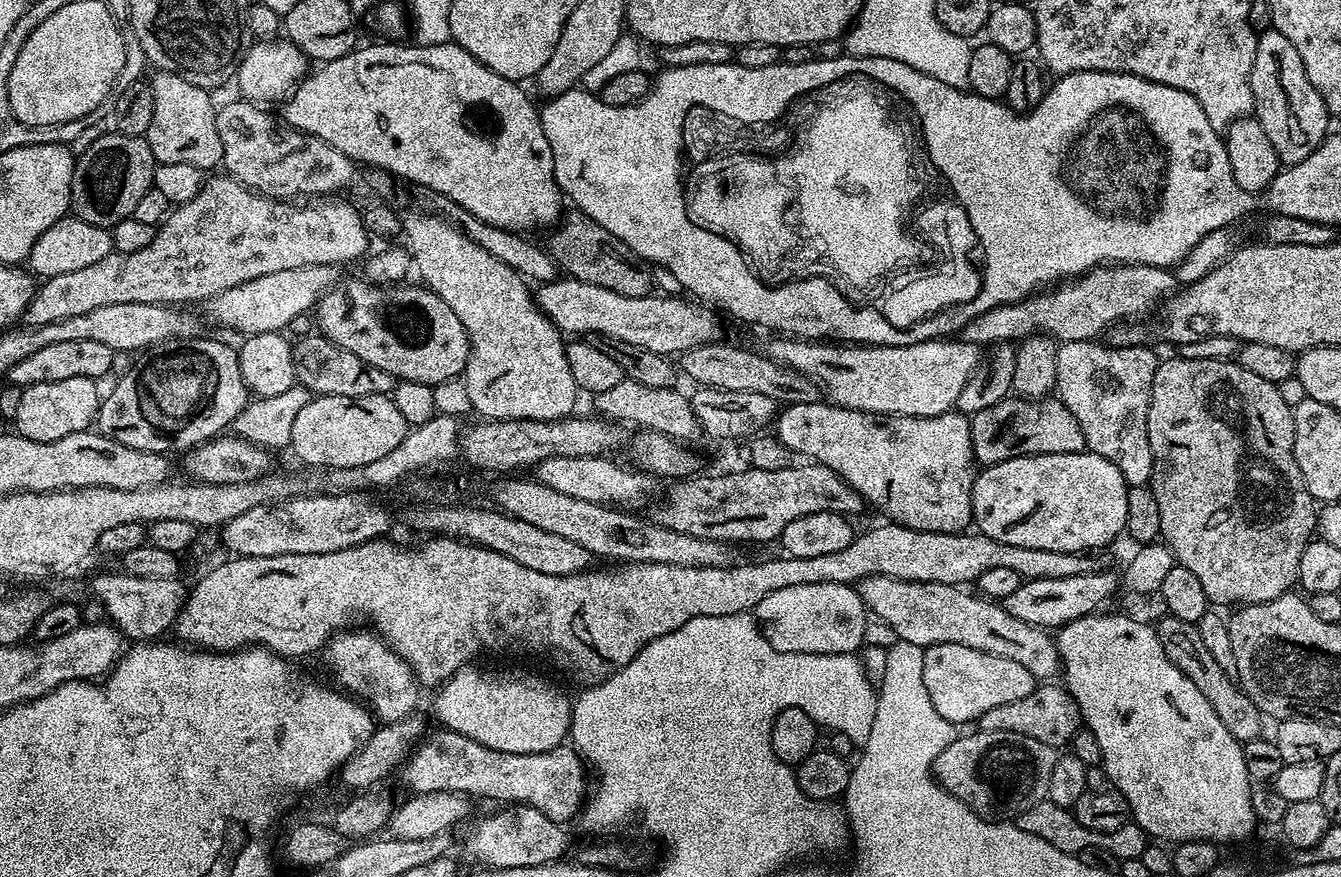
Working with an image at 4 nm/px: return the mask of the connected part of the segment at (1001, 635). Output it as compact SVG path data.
M867 576L859 581L858 591L869 612L886 618L886 622L894 626L897 640L921 646L961 644L1019 662L1037 678L1052 678L1055 672L1057 675L1058 653L1053 637L1035 624L1014 618L1014 614L1005 610L1003 603L979 594L971 596L968 590L955 584L906 582L885 576Z

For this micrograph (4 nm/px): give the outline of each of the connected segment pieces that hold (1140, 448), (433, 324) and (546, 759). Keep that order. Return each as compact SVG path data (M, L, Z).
M1066 340L1057 347L1055 391L1078 420L1087 451L1118 466L1128 485L1144 486L1152 478L1148 407L1158 356L1145 346L1114 348L1100 343L1104 342Z
M363 278L346 280L337 283L335 288L328 289L314 308L314 317L320 323L319 331L332 343L350 350L350 354L358 354L358 358L362 358L362 362L366 362L371 368L386 370L386 374L395 376L397 381L409 380L434 385L457 379L463 373L470 355L468 332L462 322L458 322L458 314L454 314L454 310L450 310L450 306L442 302L437 292L419 283L401 282L381 286L369 284Z
M429 731L412 749L411 756L402 765L404 784L409 788L407 790L409 793L429 796L431 792L456 792L460 796L469 798L485 796L488 800L502 800L500 802L507 802L509 805L529 804L561 826L567 825L567 820L572 820L575 816L577 819L581 815L586 803L586 788L584 792L586 764L575 747L561 746L538 754L506 754L498 750L490 750L477 740L471 740L457 732L439 731Z

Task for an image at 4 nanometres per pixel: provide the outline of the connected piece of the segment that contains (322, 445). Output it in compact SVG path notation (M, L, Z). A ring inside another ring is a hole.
M313 395L298 410L294 426L290 426L290 452L304 464L313 464L313 469L349 468L366 466L383 458L402 442L410 426L398 406L394 406L391 395L379 396L318 396Z

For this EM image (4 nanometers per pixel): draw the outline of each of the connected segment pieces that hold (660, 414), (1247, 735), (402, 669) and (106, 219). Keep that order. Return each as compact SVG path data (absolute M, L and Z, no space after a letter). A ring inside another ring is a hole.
M624 379L610 390L602 390L591 397L592 404L605 420L619 422L621 425L640 424L643 429L660 432L677 442L701 439L700 423L692 409L691 399L680 393L679 387L659 388L658 386L642 386L642 382Z
M1166 615L1157 619L1154 627L1156 637L1162 642L1162 650L1166 650L1170 662L1174 662L1174 666L1178 666L1178 670L1182 670L1182 674L1186 674L1186 678L1190 678L1190 682L1194 682L1194 686L1198 686L1198 690L1206 694L1206 702L1214 706L1214 714L1222 718L1226 730L1230 730L1230 734L1234 734L1234 738L1241 742L1257 739L1261 735L1260 709L1244 693L1239 683L1229 673L1224 672L1218 662L1214 662L1214 657L1211 656L1210 650L1206 650L1206 645L1202 643L1202 634L1198 634L1195 624Z
M356 630L335 633L322 652L333 678L337 680L335 683L345 693L367 705L381 721L405 720L413 715L417 711L416 703L420 700L422 688L411 666L393 648L388 647L375 631L352 631Z
M111 135L98 137L84 153L76 156L76 169L72 175L71 211L80 219L107 229L132 217L134 206L138 206L142 194L146 194L146 190L154 187L152 179L157 165L154 154L144 136Z

